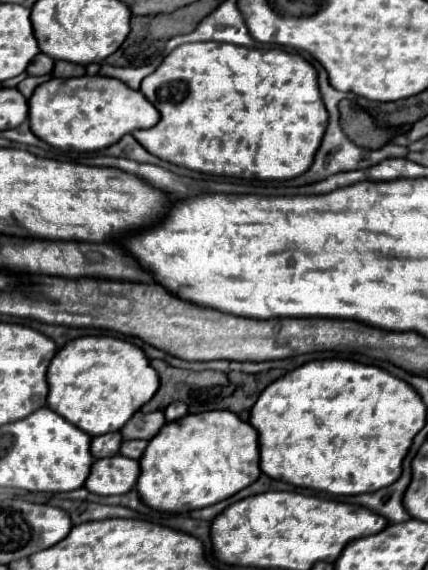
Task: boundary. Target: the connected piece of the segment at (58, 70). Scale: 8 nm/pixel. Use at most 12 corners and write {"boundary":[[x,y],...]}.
{"boundary":[[55,62],[53,76],[83,76],[85,66]]}

